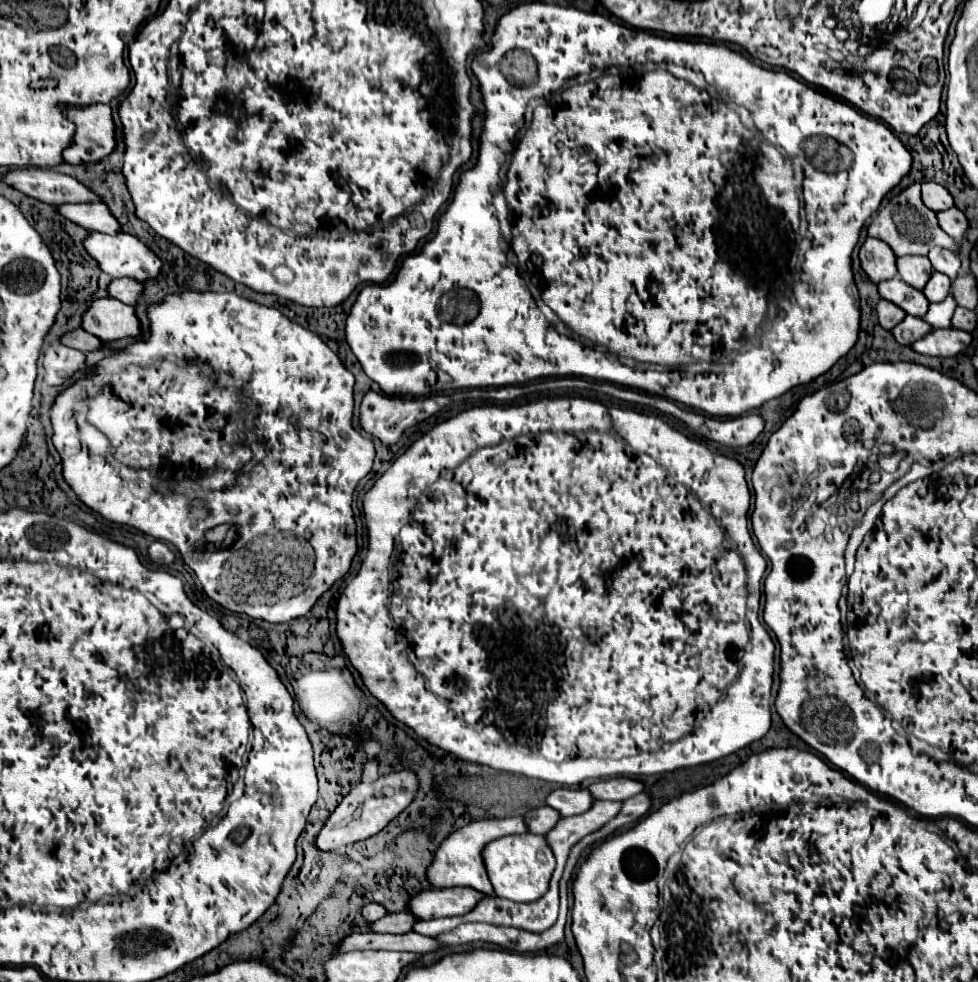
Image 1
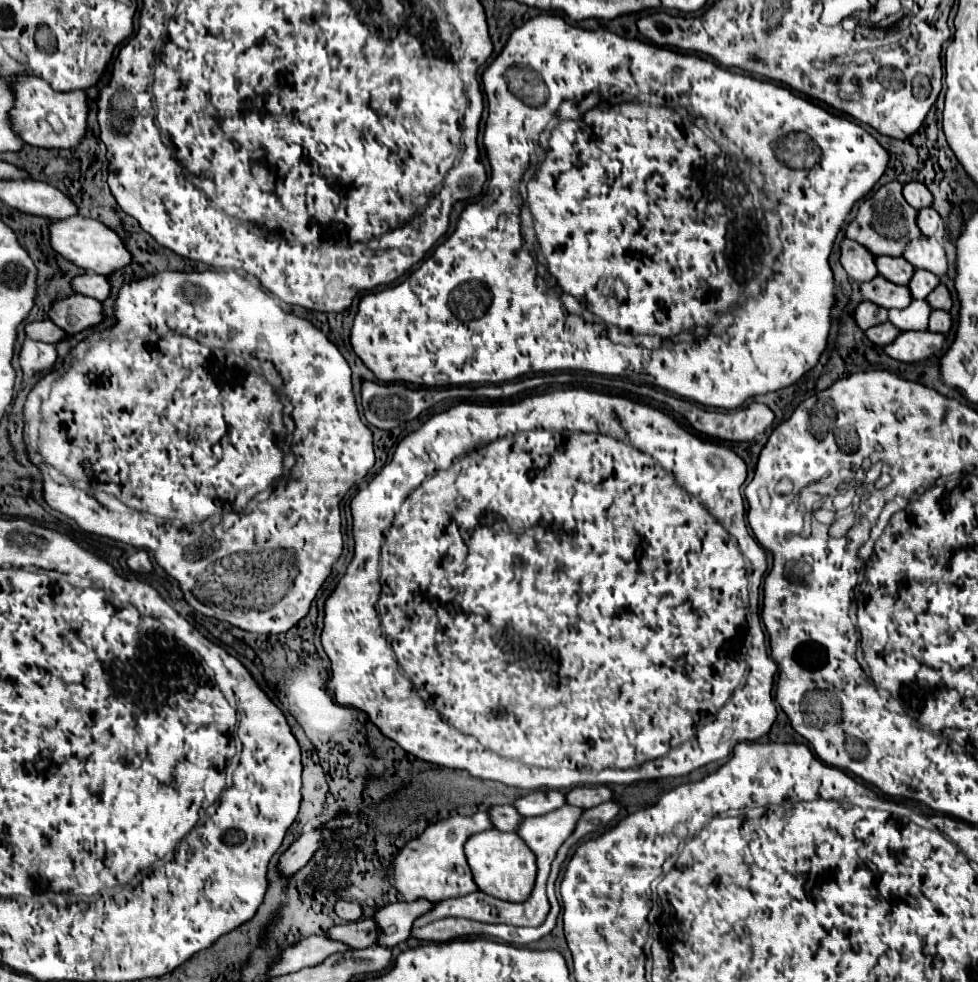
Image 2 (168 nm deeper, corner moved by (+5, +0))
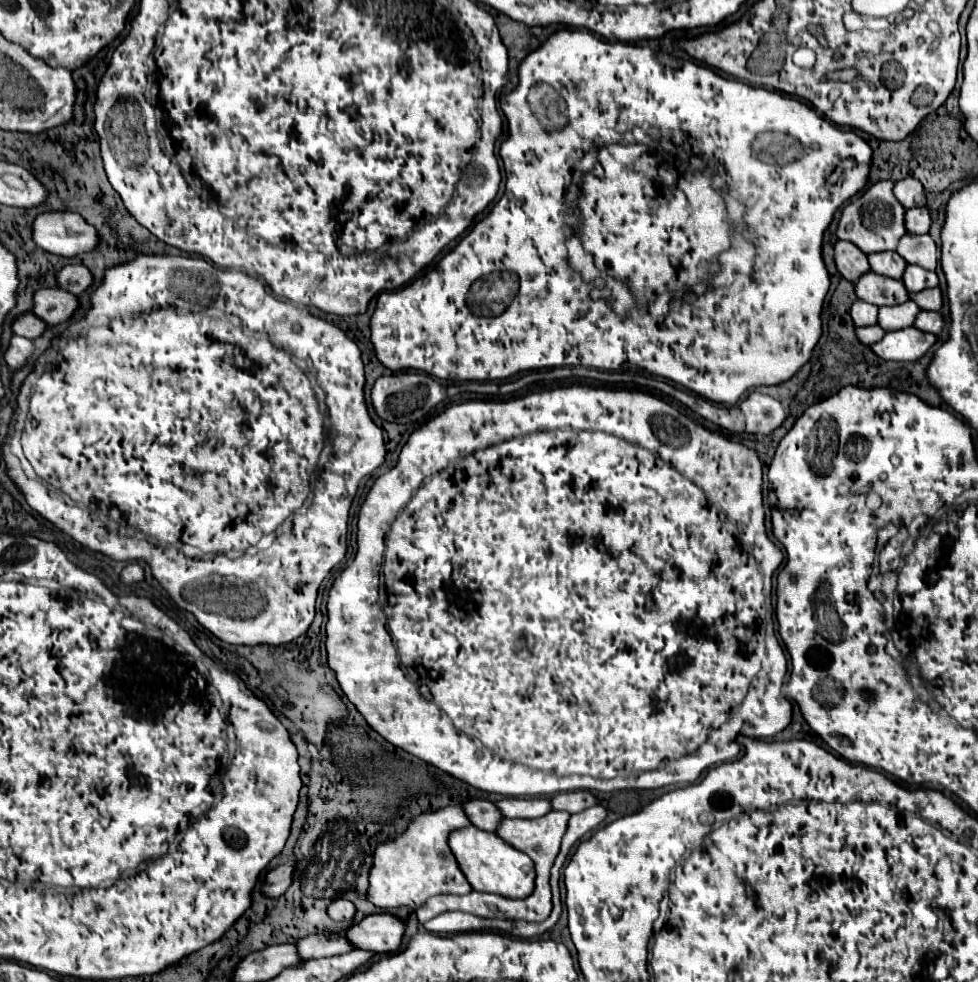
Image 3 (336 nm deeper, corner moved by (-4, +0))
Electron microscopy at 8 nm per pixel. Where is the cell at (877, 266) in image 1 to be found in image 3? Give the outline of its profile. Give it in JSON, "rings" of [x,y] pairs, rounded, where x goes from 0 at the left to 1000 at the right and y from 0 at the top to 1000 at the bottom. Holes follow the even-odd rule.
{"rings":[[[858,244],[854,248],[854,269],[862,283],[876,287],[882,279],[891,277],[891,271],[887,267],[887,259],[880,257],[872,246]]]}

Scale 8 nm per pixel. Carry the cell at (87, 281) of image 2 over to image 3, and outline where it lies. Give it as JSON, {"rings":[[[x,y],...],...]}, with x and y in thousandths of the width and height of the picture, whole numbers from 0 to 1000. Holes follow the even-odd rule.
{"rings":[[[73,269],[58,279],[58,287],[60,287],[60,293],[81,301],[95,289],[95,279],[83,269]]]}

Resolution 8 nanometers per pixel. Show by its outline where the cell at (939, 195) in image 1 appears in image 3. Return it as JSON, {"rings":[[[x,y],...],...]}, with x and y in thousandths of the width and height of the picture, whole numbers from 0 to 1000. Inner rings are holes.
{"rings":[[[925,181],[915,185],[915,200],[917,204],[925,210],[925,212],[936,212],[936,210],[946,210],[948,208],[948,200],[946,200],[946,191],[940,183],[936,181]]]}

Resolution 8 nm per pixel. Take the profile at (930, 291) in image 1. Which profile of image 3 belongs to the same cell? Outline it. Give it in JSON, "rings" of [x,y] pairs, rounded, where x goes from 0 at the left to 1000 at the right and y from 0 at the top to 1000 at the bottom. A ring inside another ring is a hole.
{"rings":[[[927,271],[925,279],[923,279],[923,289],[929,297],[938,297],[938,295],[960,291],[960,283],[956,277],[944,275],[940,271]]]}

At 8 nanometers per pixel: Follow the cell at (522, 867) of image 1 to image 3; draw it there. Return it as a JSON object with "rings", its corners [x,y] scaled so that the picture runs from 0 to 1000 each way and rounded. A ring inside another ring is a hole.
{"rings":[[[478,841],[461,847],[459,862],[484,906],[506,908],[516,914],[537,914],[547,904],[547,880],[543,874],[539,874],[539,870],[533,866],[527,866],[522,859],[514,857],[514,853],[504,847]]]}

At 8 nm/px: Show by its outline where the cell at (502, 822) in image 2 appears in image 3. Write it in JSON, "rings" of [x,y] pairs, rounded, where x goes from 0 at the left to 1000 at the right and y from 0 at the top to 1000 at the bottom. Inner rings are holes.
{"rings":[[[482,815],[473,821],[478,831],[482,833],[484,841],[506,847],[510,843],[510,837],[514,835],[514,829],[510,829],[510,823],[500,815]]]}

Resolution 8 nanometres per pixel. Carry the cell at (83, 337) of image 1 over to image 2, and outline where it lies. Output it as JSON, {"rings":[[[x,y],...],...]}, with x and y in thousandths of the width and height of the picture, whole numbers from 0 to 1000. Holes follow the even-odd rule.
{"rings":[[[51,326],[31,328],[31,330],[27,330],[25,338],[31,346],[41,346],[41,348],[49,348],[49,350],[57,350],[57,348],[65,346],[65,336],[59,336],[59,332],[55,332]]]}

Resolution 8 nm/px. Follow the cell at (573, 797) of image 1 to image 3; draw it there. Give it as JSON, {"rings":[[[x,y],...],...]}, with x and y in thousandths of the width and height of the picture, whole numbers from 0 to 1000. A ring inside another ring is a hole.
{"rings":[[[516,813],[508,817],[516,833],[551,833],[563,825],[561,813]]]}

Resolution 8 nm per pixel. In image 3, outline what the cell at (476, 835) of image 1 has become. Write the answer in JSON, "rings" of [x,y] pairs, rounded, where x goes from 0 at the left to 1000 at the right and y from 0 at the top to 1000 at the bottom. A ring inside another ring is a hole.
{"rings":[[[457,821],[441,829],[426,831],[418,843],[406,851],[402,857],[390,859],[383,866],[383,878],[377,890],[377,906],[375,914],[388,925],[408,925],[420,923],[428,925],[443,912],[451,910],[480,910],[484,904],[478,894],[471,890],[469,880],[459,864],[459,849],[463,845],[471,845],[480,841],[482,835],[467,821]]]}

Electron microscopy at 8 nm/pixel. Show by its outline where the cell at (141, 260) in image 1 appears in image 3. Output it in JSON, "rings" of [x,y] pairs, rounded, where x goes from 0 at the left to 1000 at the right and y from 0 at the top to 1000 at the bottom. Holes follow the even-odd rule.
{"rings":[[[42,216],[34,226],[34,244],[44,255],[66,263],[97,257],[103,248],[99,232],[73,216]]]}

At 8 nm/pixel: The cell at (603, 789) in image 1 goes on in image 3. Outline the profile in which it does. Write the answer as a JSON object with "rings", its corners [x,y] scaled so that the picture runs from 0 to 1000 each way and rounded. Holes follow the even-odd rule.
{"rings":[[[588,804],[588,807],[576,807],[576,809],[567,809],[563,813],[565,825],[580,825],[584,829],[588,827],[596,827],[598,823],[608,821],[612,815],[602,807],[602,804]]]}

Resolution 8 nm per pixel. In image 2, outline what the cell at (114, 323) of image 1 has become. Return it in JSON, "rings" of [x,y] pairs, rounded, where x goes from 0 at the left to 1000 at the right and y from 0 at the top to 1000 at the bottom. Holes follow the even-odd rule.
{"rings":[[[74,299],[70,303],[53,308],[49,324],[65,338],[78,340],[82,336],[88,336],[104,328],[104,312],[96,303]]]}

